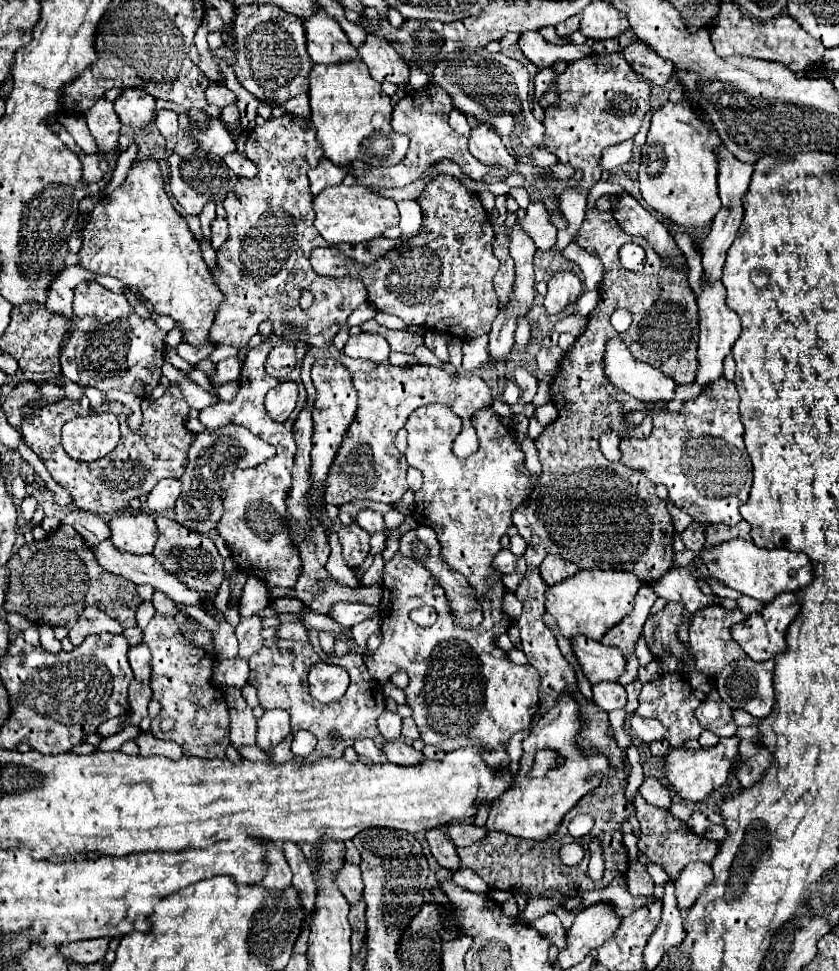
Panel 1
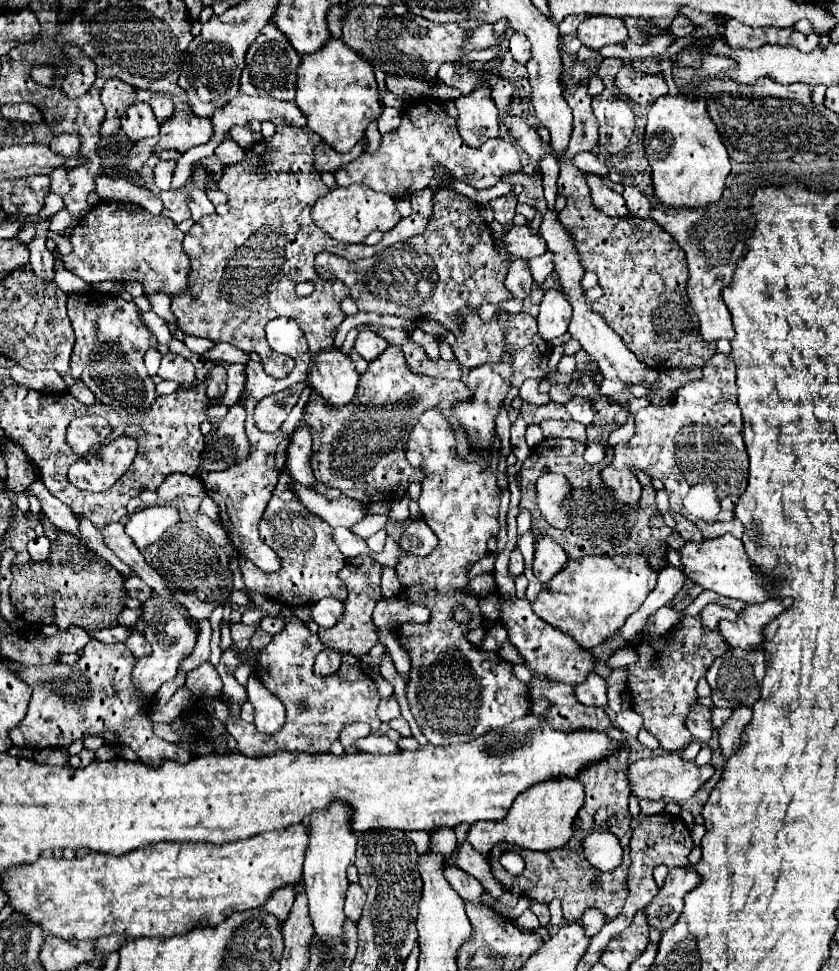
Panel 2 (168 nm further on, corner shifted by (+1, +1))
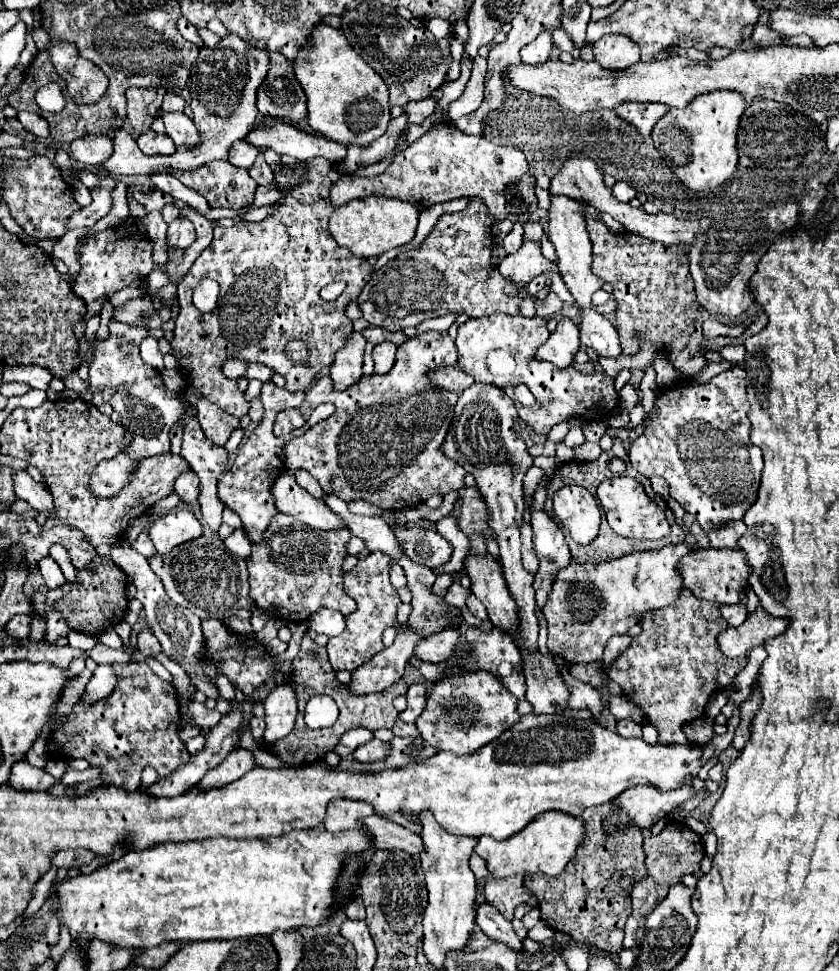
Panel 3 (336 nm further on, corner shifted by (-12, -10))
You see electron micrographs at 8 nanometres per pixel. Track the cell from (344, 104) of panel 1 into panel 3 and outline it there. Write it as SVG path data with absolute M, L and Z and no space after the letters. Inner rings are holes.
M319 22L309 38L309 42L305 42L305 46L299 50L297 58L293 58L293 74L299 80L305 96L307 96L307 122L309 126L335 140L341 144L359 144L359 146L367 146L373 140L377 140L381 134L385 134L387 130L387 122L389 122L389 92L385 82L381 80L381 76L367 64L363 62L361 56L357 56L357 52L349 46L349 40L345 38L343 30L339 28L331 28L323 22Z

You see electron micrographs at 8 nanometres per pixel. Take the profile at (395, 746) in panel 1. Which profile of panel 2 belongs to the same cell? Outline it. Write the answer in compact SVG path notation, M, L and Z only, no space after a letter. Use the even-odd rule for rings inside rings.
M370 733L368 737L356 741L354 747L364 753L374 753L374 755L390 755L392 751L398 751L396 743L392 743L384 733Z

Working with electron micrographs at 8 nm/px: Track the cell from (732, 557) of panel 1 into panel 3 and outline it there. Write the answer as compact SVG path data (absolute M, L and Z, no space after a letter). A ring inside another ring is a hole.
M707 548L707 550L693 550L689 552L679 564L677 570L681 574L683 586L691 590L701 600L713 600L719 604L737 604L743 598L743 590L749 578L749 566L745 554L741 550L725 550L725 548Z

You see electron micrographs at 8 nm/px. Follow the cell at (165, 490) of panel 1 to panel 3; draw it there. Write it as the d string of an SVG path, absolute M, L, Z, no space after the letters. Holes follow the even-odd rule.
M187 470L185 474L181 474L175 482L175 492L181 498L181 502L195 504L197 496L199 496L199 478L197 478L197 474L193 474L193 470Z

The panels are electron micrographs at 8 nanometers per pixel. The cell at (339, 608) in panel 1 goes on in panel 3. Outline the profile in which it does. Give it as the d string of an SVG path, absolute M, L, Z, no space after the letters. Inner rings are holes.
M321 608L321 610L317 610L317 614L307 618L307 626L309 626L309 630L313 630L317 634L337 636L337 634L341 634L345 630L345 618L337 610Z

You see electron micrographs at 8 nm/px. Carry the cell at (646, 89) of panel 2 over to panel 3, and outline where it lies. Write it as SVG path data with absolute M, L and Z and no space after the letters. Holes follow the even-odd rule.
M625 102L615 108L615 114L637 128L641 136L649 136L653 126L659 118L663 118L669 112L669 106L661 104L639 104L639 102Z

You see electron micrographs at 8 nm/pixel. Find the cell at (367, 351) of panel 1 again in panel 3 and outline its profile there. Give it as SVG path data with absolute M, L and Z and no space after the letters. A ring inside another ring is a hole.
M381 342L373 348L373 360L375 360L375 374L387 374L395 364L395 350L397 346L393 342Z

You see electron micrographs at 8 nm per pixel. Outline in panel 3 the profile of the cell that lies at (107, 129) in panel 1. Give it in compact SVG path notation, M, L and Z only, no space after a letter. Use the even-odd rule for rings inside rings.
M129 88L127 90L127 118L123 128L131 138L139 138L145 130L151 130L151 116L161 108L165 88Z

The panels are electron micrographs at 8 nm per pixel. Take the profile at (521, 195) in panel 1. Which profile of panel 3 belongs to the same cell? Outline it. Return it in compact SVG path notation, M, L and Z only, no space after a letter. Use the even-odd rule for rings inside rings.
M517 222L515 226L513 226L513 230L505 236L505 240L503 240L503 248L505 248L505 254L513 254L519 246L521 246L521 242L523 242L523 226Z

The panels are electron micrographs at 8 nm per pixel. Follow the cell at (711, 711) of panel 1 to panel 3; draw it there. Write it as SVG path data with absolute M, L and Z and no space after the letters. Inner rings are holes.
M703 716L703 718L697 718L693 722L687 722L685 724L685 736L691 744L699 744L699 746L705 746L713 736L713 720Z

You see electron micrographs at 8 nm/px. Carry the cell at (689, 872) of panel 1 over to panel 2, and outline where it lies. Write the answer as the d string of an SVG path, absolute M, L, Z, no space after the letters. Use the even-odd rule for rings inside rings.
M670 869L668 879L660 893L652 899L652 903L644 909L650 927L658 927L660 931L666 931L672 927L684 907L684 895L692 891L700 883L700 875L696 869Z

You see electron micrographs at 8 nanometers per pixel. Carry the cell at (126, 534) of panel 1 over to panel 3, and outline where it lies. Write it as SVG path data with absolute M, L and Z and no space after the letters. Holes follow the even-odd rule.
M177 508L177 510L169 512L167 516L159 518L153 524L153 528L149 530L149 536L151 536L157 552L167 554L175 546L203 536L203 526L191 510Z

